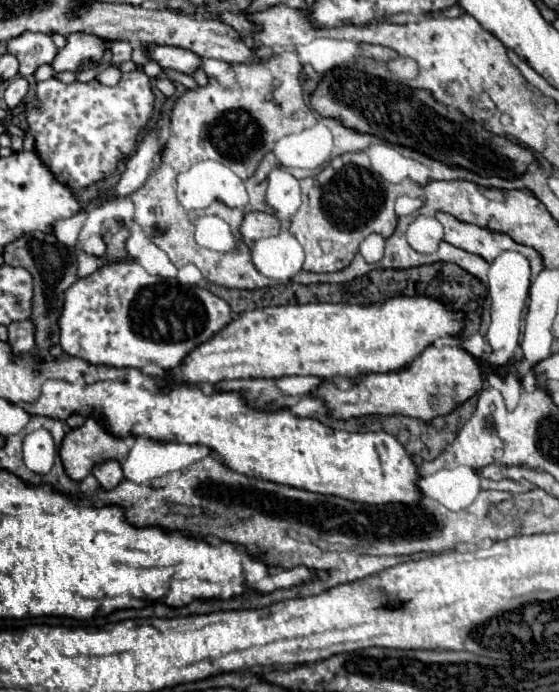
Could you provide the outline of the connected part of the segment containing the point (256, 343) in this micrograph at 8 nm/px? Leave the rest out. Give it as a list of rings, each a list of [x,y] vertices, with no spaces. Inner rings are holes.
[[[396,296],[396,298],[388,298],[382,300],[380,304],[294,304],[294,306],[270,306],[270,308],[260,308],[260,310],[250,310],[240,314],[234,324],[230,324],[230,328],[224,328],[222,332],[218,332],[218,336],[214,336],[214,340],[208,340],[206,344],[200,344],[190,356],[186,356],[186,360],[168,372],[170,380],[186,380],[188,384],[202,384],[202,382],[210,382],[216,384],[220,380],[234,380],[234,378],[282,378],[282,376],[320,376],[320,378],[334,378],[334,376],[366,376],[366,374],[374,374],[374,372],[392,372],[392,370],[400,370],[406,368],[426,346],[434,344],[434,340],[438,338],[446,338],[446,336],[454,336],[460,334],[464,328],[464,312],[454,310],[452,306],[428,298],[428,296]]]

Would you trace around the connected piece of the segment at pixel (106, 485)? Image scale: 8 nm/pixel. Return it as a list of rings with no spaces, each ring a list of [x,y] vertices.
[[[106,460],[106,462],[102,462],[102,464],[96,464],[96,466],[92,468],[92,474],[96,476],[96,480],[100,482],[100,486],[102,486],[104,490],[110,490],[110,488],[118,486],[118,484],[122,482],[122,478],[124,478],[122,466],[120,466],[120,462],[116,462],[116,460]]]

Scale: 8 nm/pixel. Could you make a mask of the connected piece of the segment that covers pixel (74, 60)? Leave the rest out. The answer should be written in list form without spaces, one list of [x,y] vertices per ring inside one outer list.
[[[70,34],[68,36],[68,44],[58,50],[58,56],[52,62],[52,68],[56,72],[76,72],[82,60],[100,60],[102,54],[106,50],[106,40],[98,38],[98,36],[90,36],[90,34]]]

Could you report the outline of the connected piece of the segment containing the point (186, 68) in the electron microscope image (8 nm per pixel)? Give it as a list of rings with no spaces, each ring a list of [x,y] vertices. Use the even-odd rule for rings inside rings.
[[[148,46],[148,58],[156,60],[164,70],[178,70],[188,76],[194,76],[198,68],[202,68],[202,58],[192,50],[176,48],[176,46]]]

